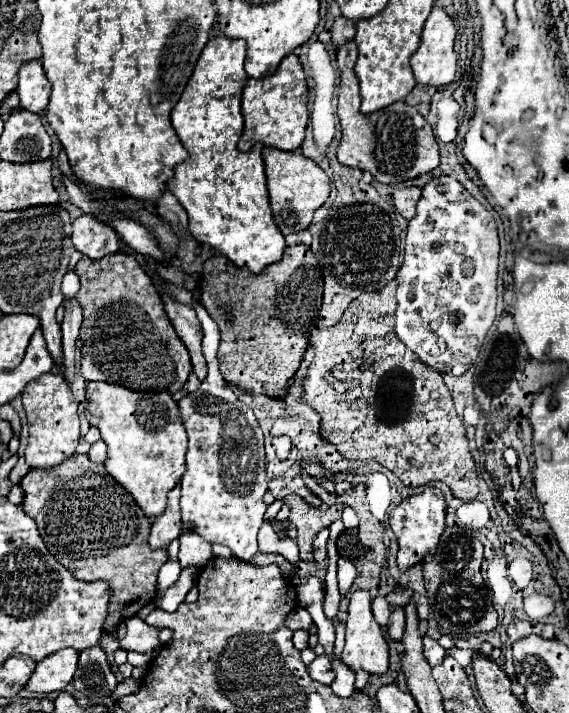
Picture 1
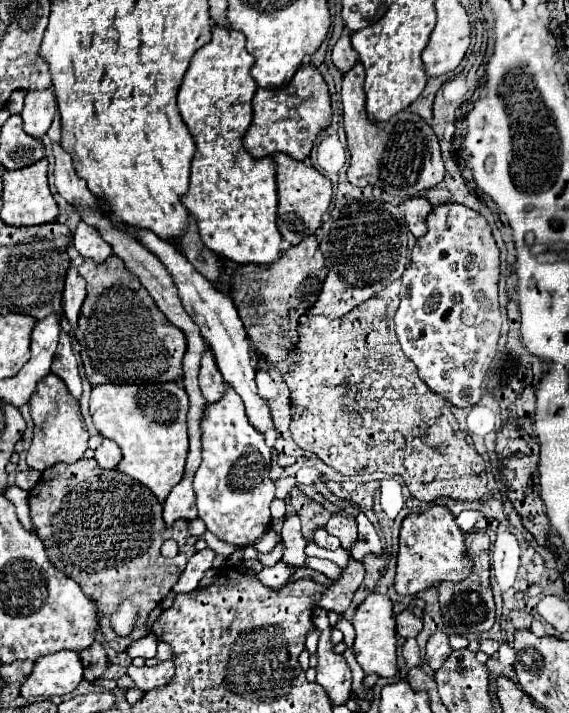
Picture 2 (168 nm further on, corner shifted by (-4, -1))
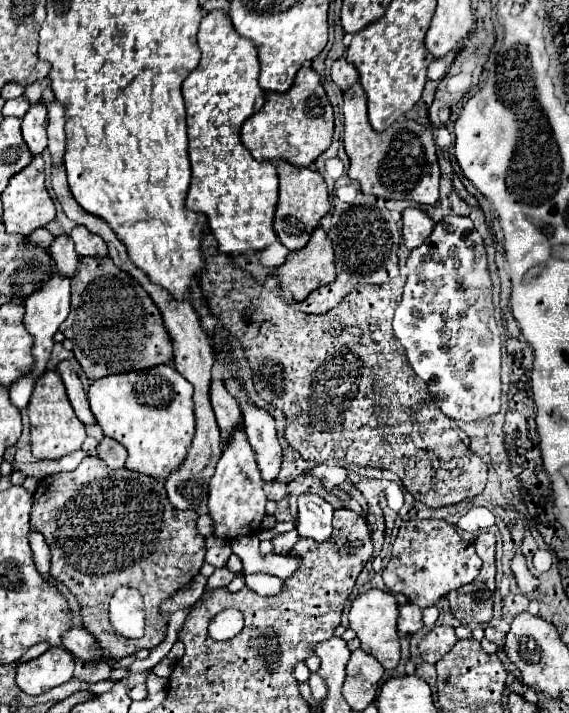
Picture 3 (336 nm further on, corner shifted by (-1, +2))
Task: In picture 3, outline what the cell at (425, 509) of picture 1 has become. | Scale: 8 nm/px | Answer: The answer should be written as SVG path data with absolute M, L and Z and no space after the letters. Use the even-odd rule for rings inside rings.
M407 520L401 524L393 544L393 554L383 570L383 582L393 594L403 594L419 608L435 606L451 590L457 590L477 578L481 558L475 546L465 542L455 526L445 520Z

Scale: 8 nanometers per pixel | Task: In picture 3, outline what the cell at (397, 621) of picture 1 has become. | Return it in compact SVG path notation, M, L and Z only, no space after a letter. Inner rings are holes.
M405 604L399 610L399 632L401 634L415 634L417 630L423 628L421 620L421 608L415 604Z

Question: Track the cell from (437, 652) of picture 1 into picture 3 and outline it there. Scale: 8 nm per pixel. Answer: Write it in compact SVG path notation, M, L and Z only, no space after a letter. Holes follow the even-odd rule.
M435 626L421 642L419 642L419 652L423 662L435 664L439 658L443 658L453 644L457 642L455 628L453 626Z

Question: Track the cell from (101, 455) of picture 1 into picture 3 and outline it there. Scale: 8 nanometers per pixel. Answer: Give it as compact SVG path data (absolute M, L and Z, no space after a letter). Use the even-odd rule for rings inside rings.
M103 438L103 442L97 446L99 458L109 466L109 468L123 468L127 450L123 444L117 444L113 438Z

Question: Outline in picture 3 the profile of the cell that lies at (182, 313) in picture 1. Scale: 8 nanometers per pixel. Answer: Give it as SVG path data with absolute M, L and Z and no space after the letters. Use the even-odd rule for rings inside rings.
M213 380L211 386L211 404L217 416L217 424L221 430L221 442L229 442L231 434L237 428L243 428L243 416L241 416L241 408L237 404L237 400L225 390L223 382Z

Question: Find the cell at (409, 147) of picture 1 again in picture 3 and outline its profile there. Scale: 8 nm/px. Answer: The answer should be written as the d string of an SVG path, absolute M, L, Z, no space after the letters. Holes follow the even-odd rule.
M359 82L343 92L343 100L343 146L351 160L347 174L351 180L361 184L361 192L385 200L411 200L417 204L435 206L439 200L441 172L435 156L433 132L413 120L407 120L405 116L389 126L389 130L375 132L367 120L367 100Z

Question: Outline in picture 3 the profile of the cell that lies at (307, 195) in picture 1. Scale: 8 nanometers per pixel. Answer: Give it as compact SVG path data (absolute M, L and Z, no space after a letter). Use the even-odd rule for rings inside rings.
M285 160L275 162L279 172L279 204L275 212L275 234L281 244L285 244L291 252L307 246L313 230L319 226L319 220L329 212L329 192L323 176L311 168L297 168L287 164Z

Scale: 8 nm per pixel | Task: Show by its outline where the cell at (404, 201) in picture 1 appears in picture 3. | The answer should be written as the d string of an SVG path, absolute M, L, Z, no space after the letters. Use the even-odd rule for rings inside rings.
M407 208L403 212L403 240L405 240L405 246L409 250L421 246L421 242L425 242L425 238L433 232L433 226L435 222L421 210L417 208Z

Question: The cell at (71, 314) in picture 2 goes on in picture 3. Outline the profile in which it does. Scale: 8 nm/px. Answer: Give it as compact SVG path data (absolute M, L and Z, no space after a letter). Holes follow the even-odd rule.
M67 234L57 236L57 238L53 240L53 244L49 246L49 254L51 254L53 262L55 262L55 268L57 268L61 274L73 278L73 274L75 274L75 270L77 270L77 266L79 266L79 258L77 258L77 252L75 252L75 248L73 248L71 236L67 236Z

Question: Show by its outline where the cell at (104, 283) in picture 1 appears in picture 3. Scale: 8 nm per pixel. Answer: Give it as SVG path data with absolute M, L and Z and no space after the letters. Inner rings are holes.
M109 256L81 258L71 280L71 312L59 330L73 342L73 354L91 380L153 368L173 358L173 346L159 308L143 286L117 268Z

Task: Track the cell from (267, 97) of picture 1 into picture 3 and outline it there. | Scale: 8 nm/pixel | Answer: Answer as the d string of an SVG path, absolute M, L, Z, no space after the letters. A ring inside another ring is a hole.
M309 64L299 70L293 86L285 94L267 92L265 106L247 118L241 130L241 142L255 160L285 160L299 168L311 166L331 146L331 138L333 108L317 72Z

